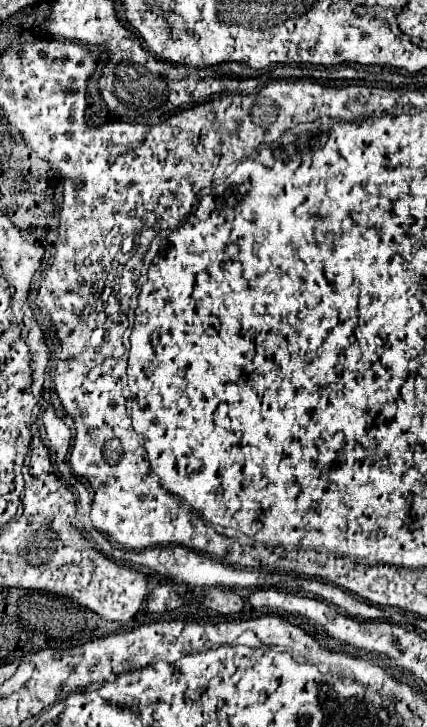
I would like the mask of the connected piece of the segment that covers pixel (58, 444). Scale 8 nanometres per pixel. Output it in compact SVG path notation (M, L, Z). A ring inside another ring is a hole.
M52 406L41 413L38 423L47 434L46 441L54 448L57 461L64 462L71 440L70 428L62 418L57 417Z

